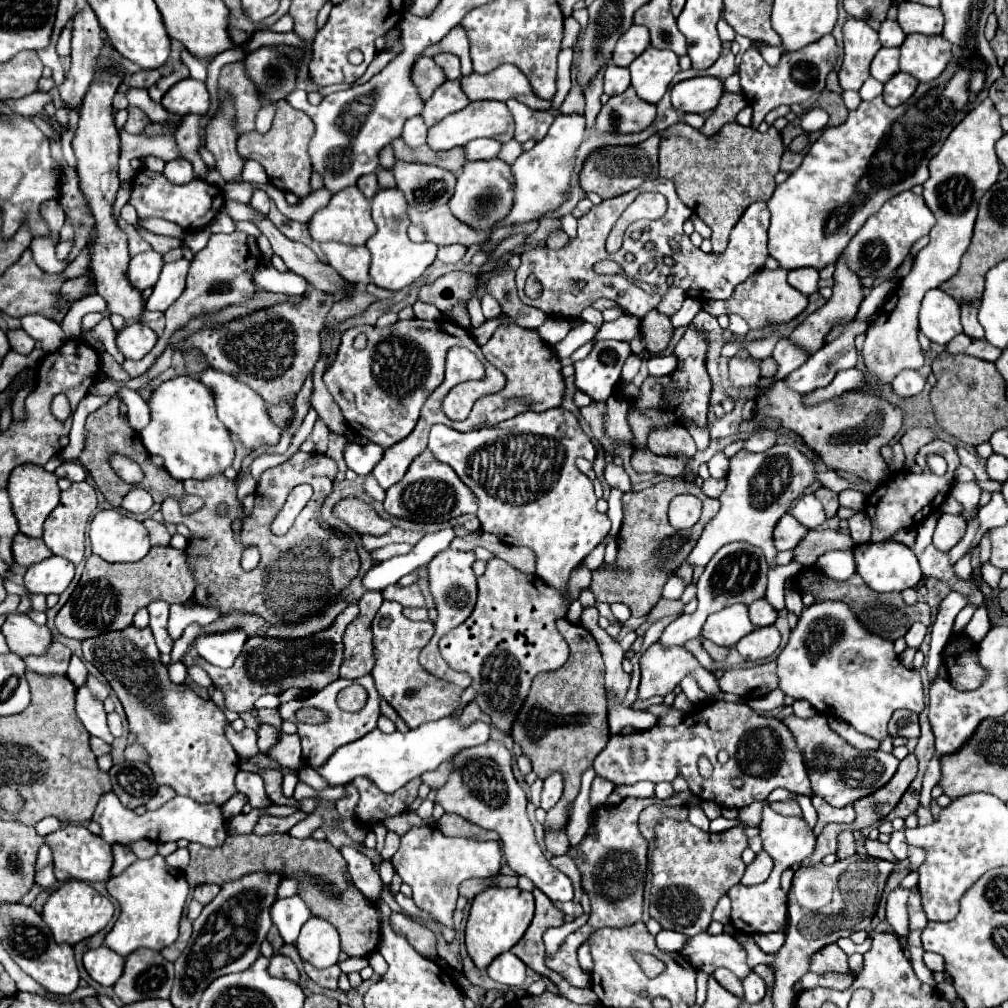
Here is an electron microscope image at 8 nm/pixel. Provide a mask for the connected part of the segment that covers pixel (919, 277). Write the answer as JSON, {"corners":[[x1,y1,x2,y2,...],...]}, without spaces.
{"corners":[[985,99,951,131,941,151,929,161,931,177,923,183,923,199,937,219,929,233,931,243,917,253,917,261,911,273,901,279,895,295,885,303,883,319,879,319,875,327,869,329,863,347,867,369,877,375,879,383,891,383,899,371,919,369,925,361,917,339,917,315,921,299,929,289,937,289,957,273,959,261,971,243,979,199,997,181,1001,169,995,155,995,143,1003,135,999,117,1001,115,993,107,991,99]]}

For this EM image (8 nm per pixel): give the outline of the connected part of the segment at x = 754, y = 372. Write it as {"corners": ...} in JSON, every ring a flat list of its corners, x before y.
{"corners":[[739,357,729,359,729,381,733,389,743,389,749,385,755,385,759,381,759,367,751,361,743,361]]}

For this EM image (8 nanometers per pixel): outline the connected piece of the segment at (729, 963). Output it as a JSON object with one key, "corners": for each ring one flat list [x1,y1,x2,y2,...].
{"corners":[[699,933,691,937,683,949,683,957,695,969,703,969,709,975,717,967,725,967,733,971,739,979,743,979,751,971,745,961,743,945,737,943,737,939,729,933,721,933,721,935]]}

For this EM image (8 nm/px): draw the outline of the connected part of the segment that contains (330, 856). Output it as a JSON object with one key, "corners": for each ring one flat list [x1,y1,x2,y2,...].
{"corners":[[287,833,275,835,229,835,221,847,209,849,199,843,189,843,191,863,185,869,189,887,203,883,223,885,253,871,273,871,283,877,299,879,299,895,315,917,327,919,341,935,341,949,349,957,369,957,379,945,377,909,355,887,345,883,343,871,347,863,343,855,329,843,317,839,295,839]]}

